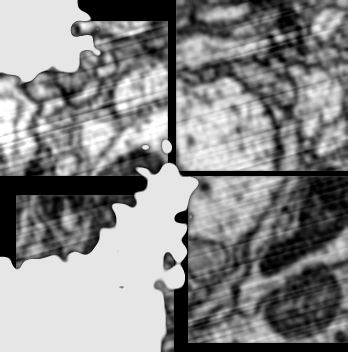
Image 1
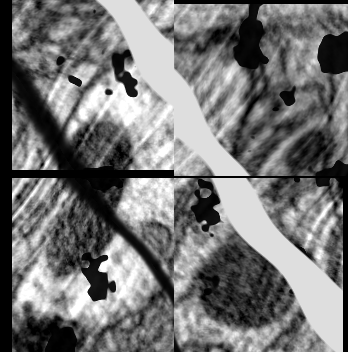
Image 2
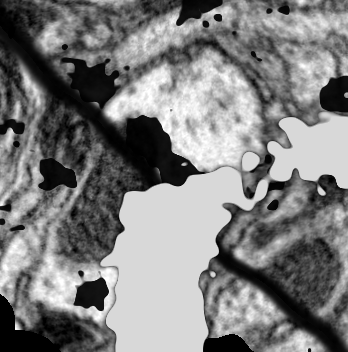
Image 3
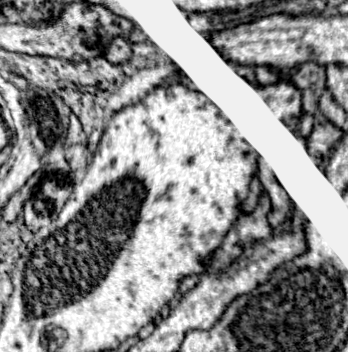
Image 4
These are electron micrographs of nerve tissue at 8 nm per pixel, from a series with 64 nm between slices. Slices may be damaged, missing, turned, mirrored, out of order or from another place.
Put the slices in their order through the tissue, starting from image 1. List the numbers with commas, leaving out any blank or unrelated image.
1, 3, 2, 4

